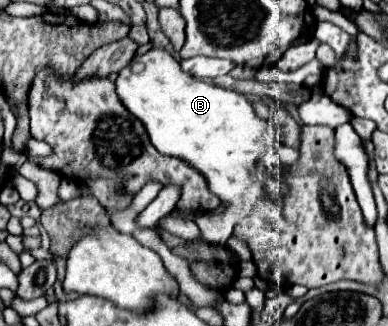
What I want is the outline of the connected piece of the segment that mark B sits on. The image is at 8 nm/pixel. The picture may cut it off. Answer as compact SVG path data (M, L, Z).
M162 47L150 49L144 55L132 57L132 61L124 69L118 71L114 85L116 85L116 93L118 93L120 101L124 103L124 107L144 123L152 145L162 155L180 157L186 163L190 163L192 167L196 167L206 177L210 191L228 203L228 209L224 213L220 213L220 215L208 213L208 215L202 215L202 219L196 219L196 225L200 227L202 237L206 237L208 243L224 245L228 241L228 237L232 235L236 223L250 213L252 205L256 203L256 199L260 195L260 179L262 179L260 159L278 145L272 139L272 129L274 129L272 121L258 119L252 103L244 95L240 95L232 89L204 83L202 79L196 79L196 77L184 73L180 69L180 63Z

